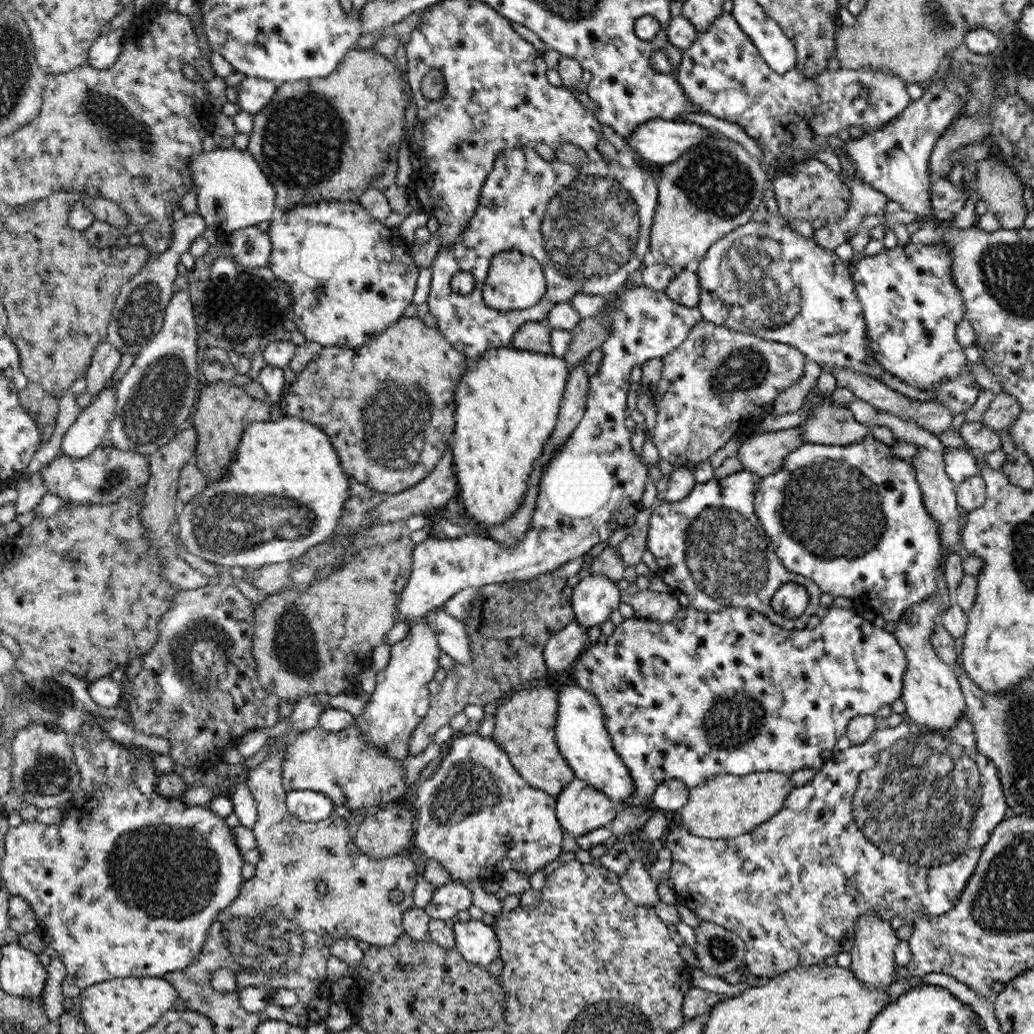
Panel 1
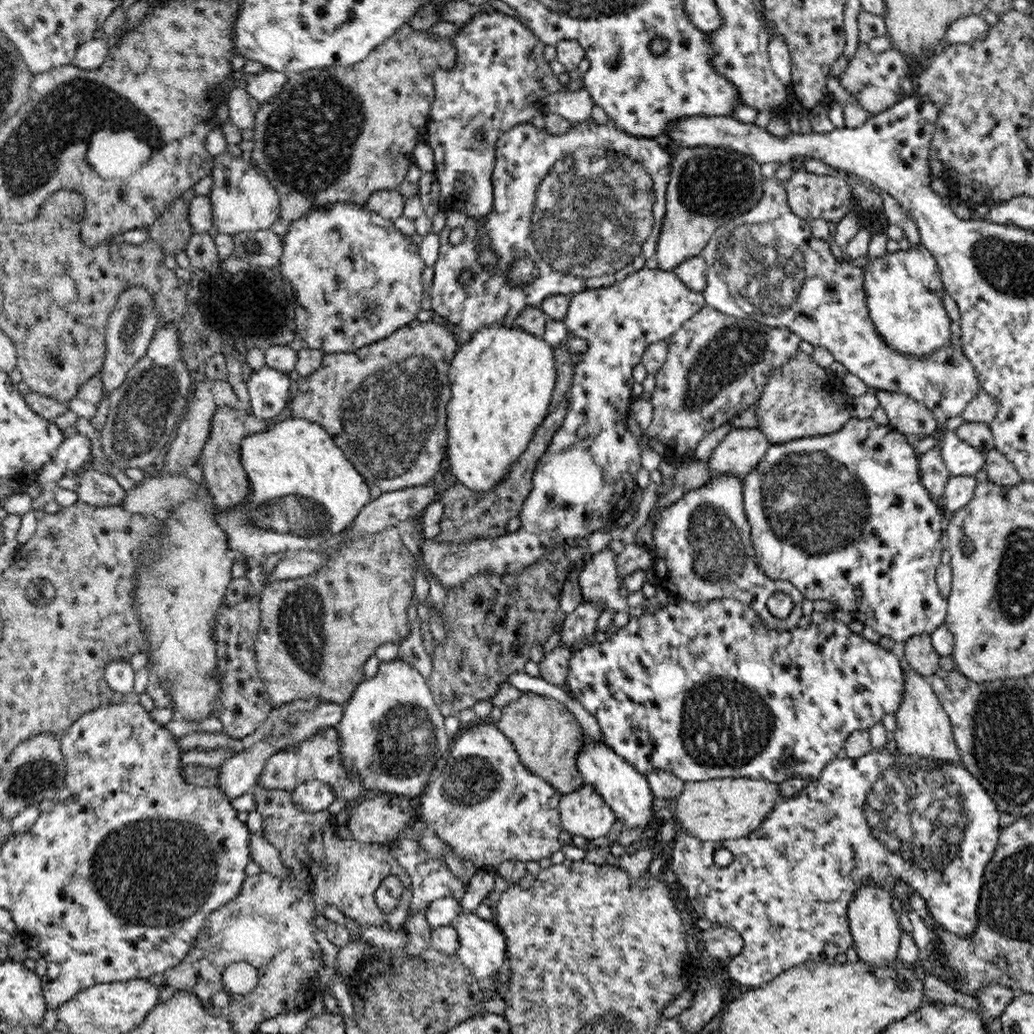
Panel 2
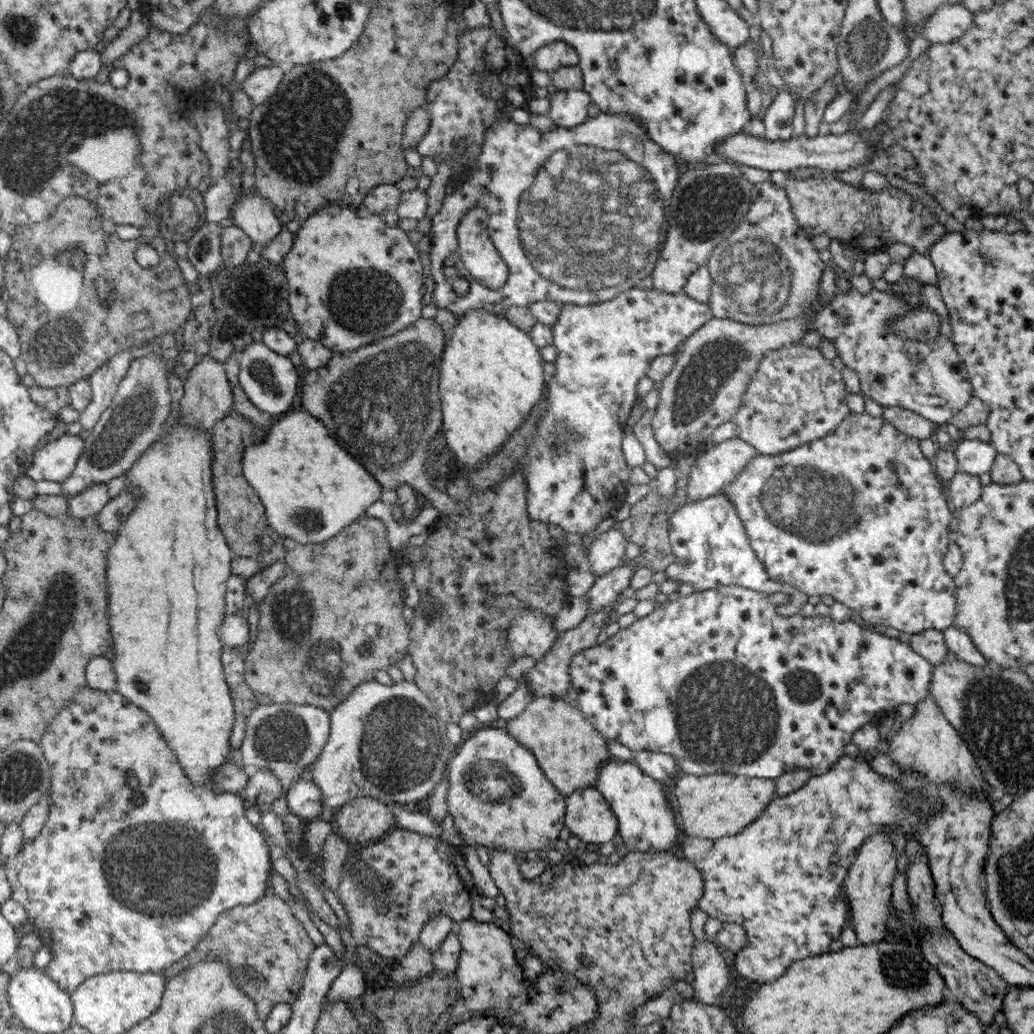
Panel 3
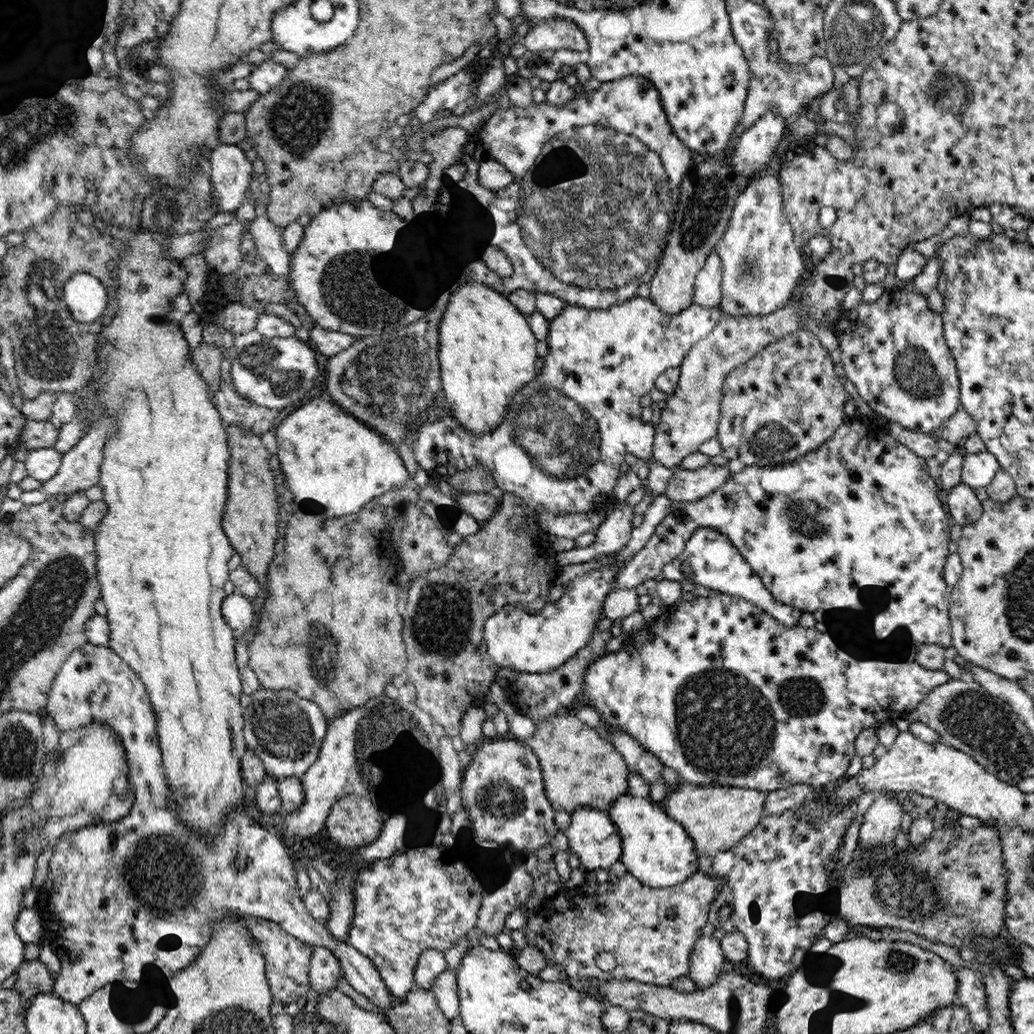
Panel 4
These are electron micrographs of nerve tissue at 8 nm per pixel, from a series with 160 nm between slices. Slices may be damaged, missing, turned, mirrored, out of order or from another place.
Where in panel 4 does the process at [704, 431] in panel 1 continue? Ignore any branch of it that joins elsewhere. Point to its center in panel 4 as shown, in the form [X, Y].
[693, 414]

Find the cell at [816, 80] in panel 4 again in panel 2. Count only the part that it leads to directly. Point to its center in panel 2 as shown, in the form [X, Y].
[703, 11]

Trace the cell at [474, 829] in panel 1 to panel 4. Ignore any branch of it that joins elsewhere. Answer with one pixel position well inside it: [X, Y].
[504, 796]

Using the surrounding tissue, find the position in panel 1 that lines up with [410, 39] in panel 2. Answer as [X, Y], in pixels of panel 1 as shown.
[398, 42]

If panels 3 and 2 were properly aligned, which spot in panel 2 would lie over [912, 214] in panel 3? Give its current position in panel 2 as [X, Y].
[914, 210]

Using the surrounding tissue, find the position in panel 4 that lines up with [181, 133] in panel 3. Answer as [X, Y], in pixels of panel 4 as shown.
[169, 128]

